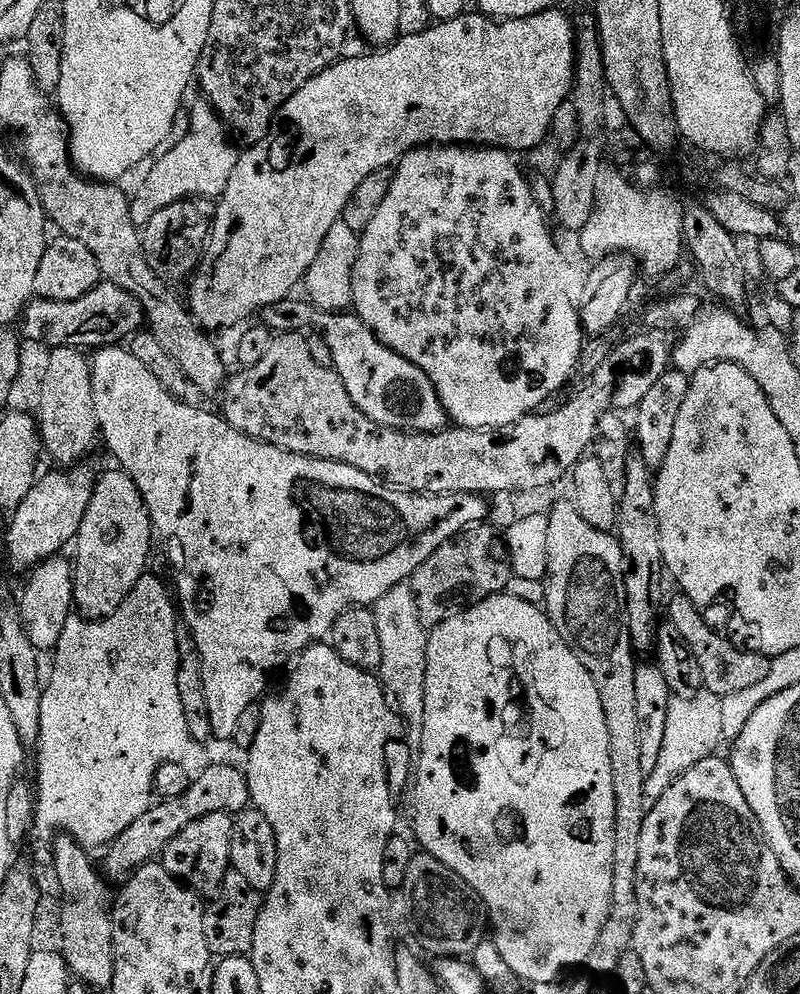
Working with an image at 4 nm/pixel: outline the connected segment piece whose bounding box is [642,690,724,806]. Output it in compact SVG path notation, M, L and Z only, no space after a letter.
M703 691L698 696L672 696L669 702L669 713L666 719L666 736L663 739L662 751L655 769L644 777L645 805L651 806L686 774L686 770L694 770L698 762L708 756L717 755L719 744L722 744L722 699L710 691Z

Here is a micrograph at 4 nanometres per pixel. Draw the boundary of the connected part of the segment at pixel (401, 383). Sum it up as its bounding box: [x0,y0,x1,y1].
[256,296,447,432]

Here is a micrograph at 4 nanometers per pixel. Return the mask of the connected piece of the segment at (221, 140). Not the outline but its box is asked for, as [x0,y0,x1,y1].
[131,98,240,228]

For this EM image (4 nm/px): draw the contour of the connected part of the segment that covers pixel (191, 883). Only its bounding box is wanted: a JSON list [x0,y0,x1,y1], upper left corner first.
[162,812,233,897]

